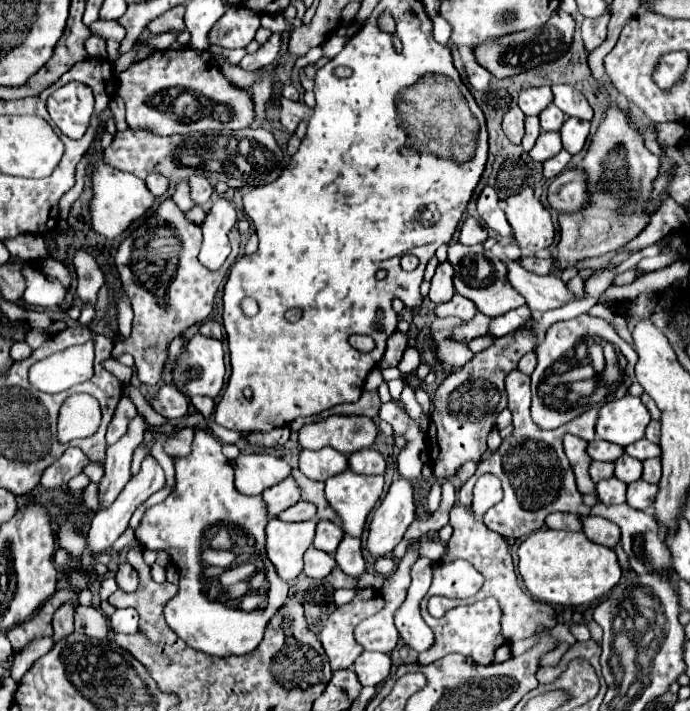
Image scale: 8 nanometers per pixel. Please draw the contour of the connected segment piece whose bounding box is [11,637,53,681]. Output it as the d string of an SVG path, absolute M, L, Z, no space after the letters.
M51 637L35 639L27 647L23 647L19 653L15 653L15 661L13 661L13 667L11 667L11 677L15 681L19 681L23 677L23 673L33 665L33 661L37 661L43 653L47 653L51 649L51 645L53 645Z

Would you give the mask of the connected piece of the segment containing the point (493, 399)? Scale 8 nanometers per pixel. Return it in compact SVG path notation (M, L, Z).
M531 317L525 323L525 327L519 327L517 331L513 331L513 333L509 333L505 337L495 339L495 343L489 349L477 353L465 367L461 367L459 371L451 373L449 377L445 377L445 381L435 391L435 399L433 399L435 413L431 413L431 427L427 431L427 449L429 449L427 453L429 453L431 465L433 465L433 473L435 473L437 479L451 477L457 467L461 467L467 461L479 461L481 455L487 451L487 435L495 427L497 415L507 407L505 375L509 375L517 367L519 359L525 353L529 353L529 351L533 351L537 347L537 337L535 337L533 325L535 325L535 317Z

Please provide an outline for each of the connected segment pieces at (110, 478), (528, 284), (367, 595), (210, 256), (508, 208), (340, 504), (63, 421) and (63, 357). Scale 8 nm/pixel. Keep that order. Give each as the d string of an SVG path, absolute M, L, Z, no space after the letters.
M137 415L125 437L121 437L115 445L109 445L107 449L107 461L105 461L105 475L99 481L99 505L101 509L107 509L121 489L131 479L129 467L131 467L131 455L139 447L145 433L145 421L141 415Z
M509 261L507 269L509 269L511 285L525 297L531 311L543 313L549 309L563 307L565 303L577 299L569 291L567 283L557 275L539 277L535 273L525 271L517 261Z
M359 589L359 593L347 605L335 609L323 631L321 645L329 657L331 669L349 669L351 663L363 653L363 647L355 641L355 627L369 615L375 615L383 607L383 597L375 589Z
M219 197L213 203L213 207L211 207L209 215L205 217L205 221L201 223L203 241L199 261L209 271L217 271L225 263L227 255L231 253L227 233L235 223L237 223L237 215L235 215L233 203L227 197Z
M530 187L521 189L521 193L511 195L505 201L505 215L513 229L517 245L533 255L553 243L555 229L549 211L535 199L534 190Z
M351 469L325 481L325 497L353 537L363 533L369 511L383 491L383 475L357 475Z
M85 393L71 395L63 405L63 413L59 413L57 437L61 443L91 437L99 429L99 423L101 423L99 403Z
M93 341L75 345L37 361L29 369L29 383L43 393L61 393L93 375Z

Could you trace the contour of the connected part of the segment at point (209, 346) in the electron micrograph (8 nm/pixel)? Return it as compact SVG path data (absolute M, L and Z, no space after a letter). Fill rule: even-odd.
M195 335L183 349L173 369L175 385L181 393L217 397L223 387L225 363L219 339Z

